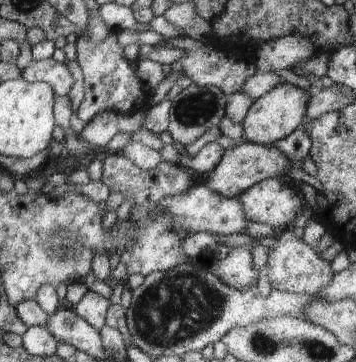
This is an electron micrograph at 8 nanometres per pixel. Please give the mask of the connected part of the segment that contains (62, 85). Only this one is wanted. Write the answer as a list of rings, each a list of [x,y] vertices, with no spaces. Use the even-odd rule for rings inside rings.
[[[55,59],[32,60],[21,73],[27,82],[47,83],[59,96],[69,94],[73,87],[73,75],[67,69],[66,62],[57,63]]]

